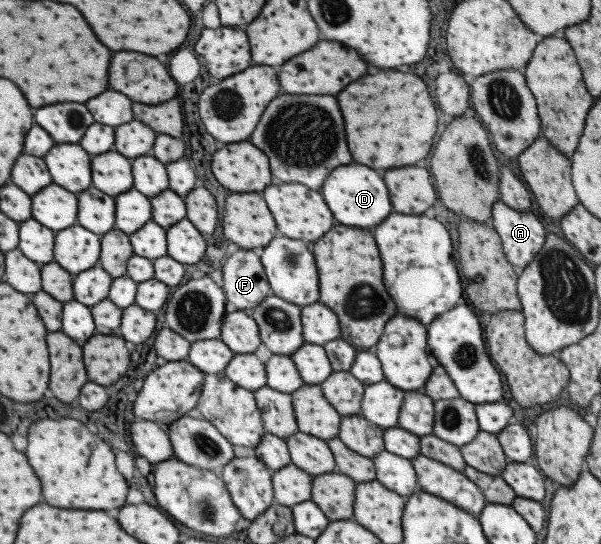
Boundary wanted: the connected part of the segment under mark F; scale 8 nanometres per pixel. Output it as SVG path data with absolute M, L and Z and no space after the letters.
M251 250L229 254L220 270L226 302L231 302L237 310L250 311L272 294L259 257Z

